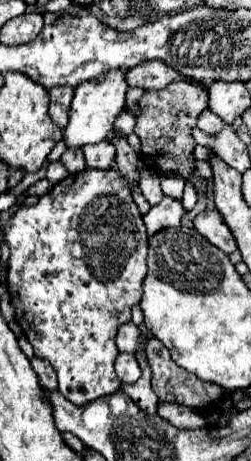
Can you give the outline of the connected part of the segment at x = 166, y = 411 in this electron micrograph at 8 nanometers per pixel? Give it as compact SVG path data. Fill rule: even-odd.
M158 401L158 415L180 429L198 429L198 427L206 425L206 419L198 411L178 405L178 403Z

